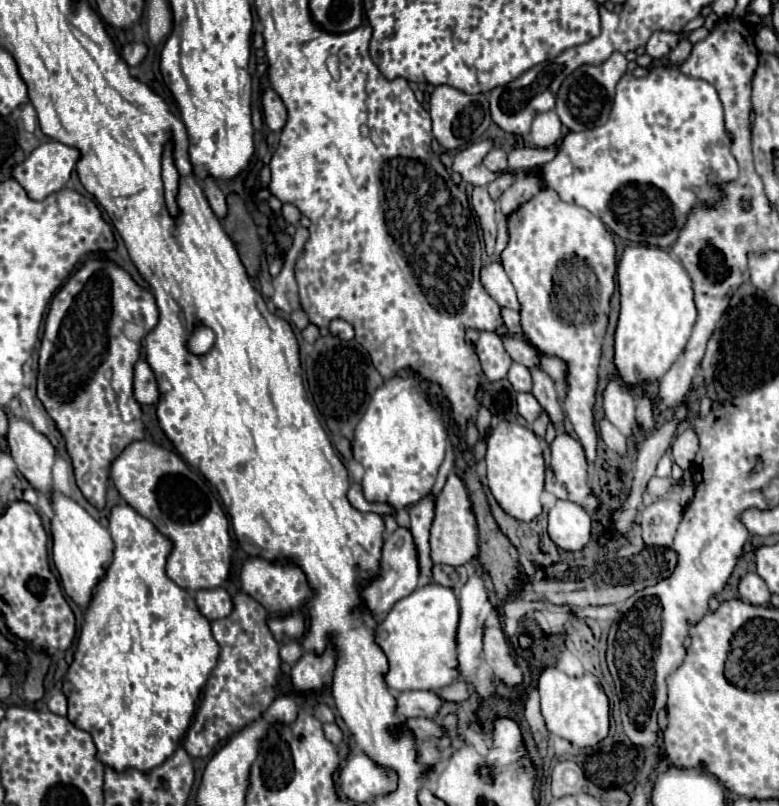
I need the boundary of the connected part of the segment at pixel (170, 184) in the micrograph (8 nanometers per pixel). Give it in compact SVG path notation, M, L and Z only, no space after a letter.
M167 146L165 148L165 154L163 154L163 184L165 184L165 200L167 200L167 208L173 216L177 216L177 202L175 202L175 196L177 196L177 186L179 186L179 172L173 164L173 158L171 158L171 148Z

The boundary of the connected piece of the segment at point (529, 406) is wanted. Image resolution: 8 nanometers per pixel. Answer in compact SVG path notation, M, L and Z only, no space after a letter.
M527 392L517 396L517 408L519 408L519 414L525 418L527 424L531 424L543 412L543 408L537 402L537 398L533 394L527 394Z

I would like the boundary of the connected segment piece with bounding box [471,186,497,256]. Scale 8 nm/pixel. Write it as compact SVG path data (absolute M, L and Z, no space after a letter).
M473 188L471 194L471 206L479 216L479 224L483 230L483 238L485 238L485 246L487 246L487 254L493 254L495 248L495 236L497 236L497 224L495 224L495 210L497 204L491 200L491 196L487 194L487 188Z

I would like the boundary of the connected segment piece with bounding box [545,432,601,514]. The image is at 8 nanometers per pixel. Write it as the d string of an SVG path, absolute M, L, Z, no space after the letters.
M561 432L551 444L551 478L545 482L545 490L555 494L561 500L575 502L583 506L589 514L599 510L599 498L589 488L589 466L585 460L583 446Z

